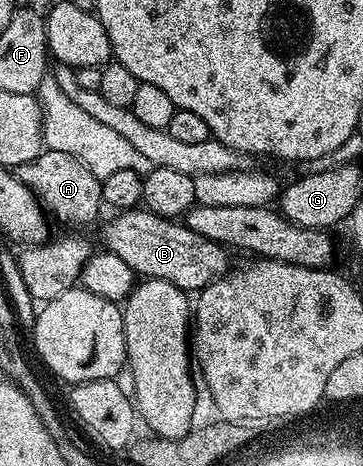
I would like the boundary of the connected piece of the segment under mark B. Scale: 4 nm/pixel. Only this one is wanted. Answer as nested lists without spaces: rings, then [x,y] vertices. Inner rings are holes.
[[[146,209],[121,211],[114,217],[116,219],[103,231],[102,246],[112,251],[117,257],[121,257],[121,261],[125,261],[125,265],[129,265],[129,269],[133,269],[136,276],[143,279],[169,281],[169,285],[177,285],[177,289],[188,293],[198,293],[210,285],[214,279],[220,279],[227,274],[229,270],[228,248],[209,241],[209,237],[201,237],[201,233],[193,233],[193,229],[189,229],[186,222],[166,219]]]

